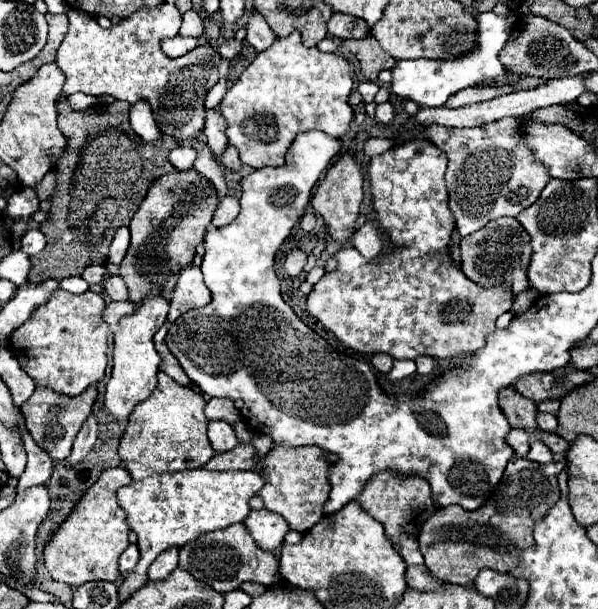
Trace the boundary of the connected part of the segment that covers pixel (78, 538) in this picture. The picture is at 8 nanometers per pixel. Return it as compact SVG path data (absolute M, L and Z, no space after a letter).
M107 469L99 481L83 495L69 519L57 529L45 547L45 567L53 579L71 587L79 587L87 581L117 581L117 559L129 545L129 525L125 521L123 509L117 503L115 491L129 481L131 475L125 469Z

